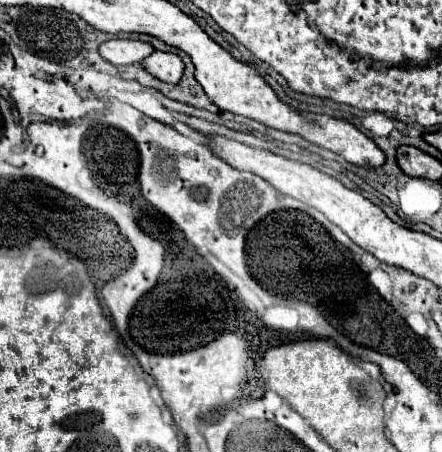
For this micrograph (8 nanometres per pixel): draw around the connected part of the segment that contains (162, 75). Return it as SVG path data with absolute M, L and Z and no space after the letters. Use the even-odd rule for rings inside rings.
M156 50L148 58L144 58L140 64L146 72L150 72L152 76L156 76L158 80L168 82L168 84L180 82L182 74L184 74L182 58L172 52L158 52Z

